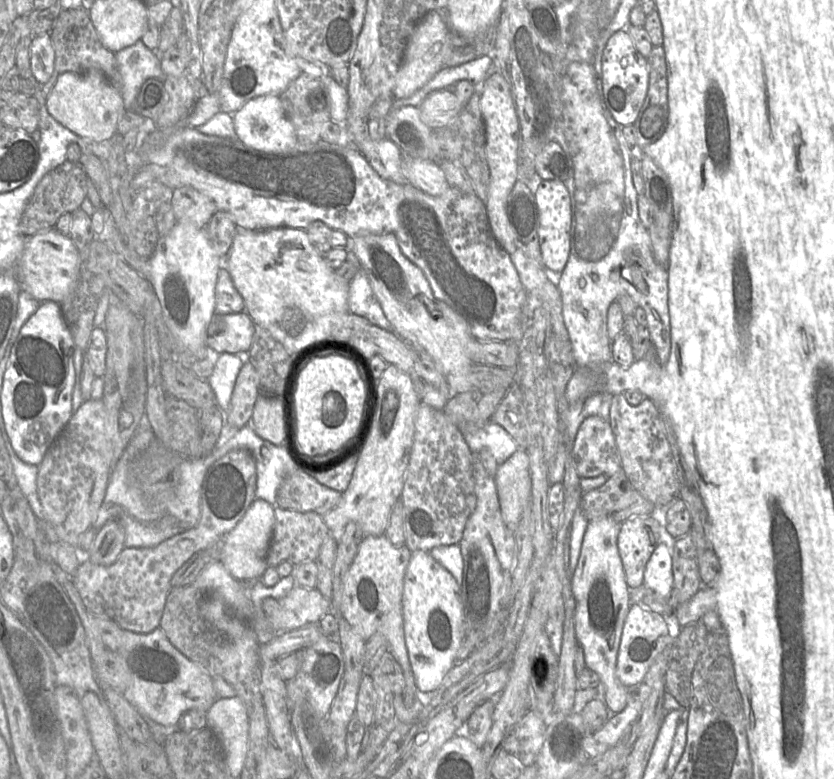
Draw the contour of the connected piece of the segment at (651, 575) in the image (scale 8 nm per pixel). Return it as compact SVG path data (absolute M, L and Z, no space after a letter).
M661 542L647 562L643 585L662 598L668 598L673 589L672 551Z

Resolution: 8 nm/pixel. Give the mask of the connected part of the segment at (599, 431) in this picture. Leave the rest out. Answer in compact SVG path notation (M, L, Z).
M589 416L581 423L571 456L580 478L610 477L622 469L610 422L599 416Z

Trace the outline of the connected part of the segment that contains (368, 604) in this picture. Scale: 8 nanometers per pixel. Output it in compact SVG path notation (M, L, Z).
M366 535L345 574L340 602L343 617L365 641L375 633L382 633L387 638L389 649L403 672L412 670L403 622L404 576L411 555L412 551L405 543L394 544L385 535Z

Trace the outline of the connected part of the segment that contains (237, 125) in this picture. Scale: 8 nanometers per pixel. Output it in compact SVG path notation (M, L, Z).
M277 94L253 97L232 117L236 136L250 148L265 153L286 153L298 144L295 128L283 108L280 96Z

